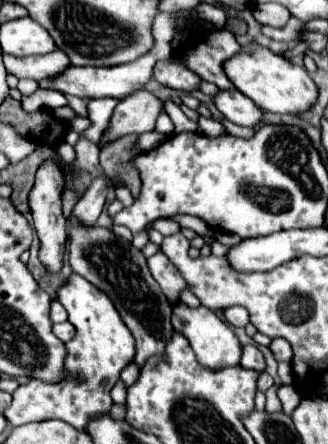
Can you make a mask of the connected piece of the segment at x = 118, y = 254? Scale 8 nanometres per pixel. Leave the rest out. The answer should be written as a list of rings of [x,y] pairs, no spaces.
[[[72,219],[70,223],[70,265],[74,273],[82,275],[90,283],[94,283],[98,289],[102,289],[122,315],[126,327],[132,331],[136,339],[136,357],[134,363],[138,367],[144,367],[144,363],[166,351],[168,341],[172,339],[172,307],[154,277],[150,275],[150,269],[146,265],[144,255],[140,249],[136,249],[130,241],[124,241],[116,237],[106,227],[78,227]]]

